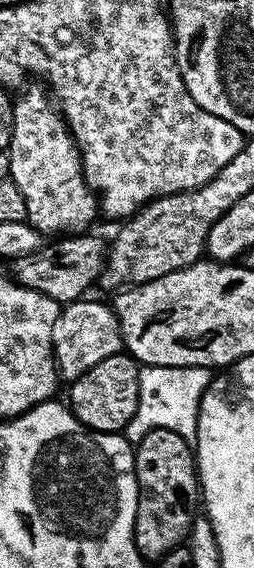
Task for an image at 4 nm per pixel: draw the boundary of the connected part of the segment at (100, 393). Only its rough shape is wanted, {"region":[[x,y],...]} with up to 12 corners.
{"region":[[128,352],[72,379],[67,405],[88,430],[124,431],[141,366]]}

